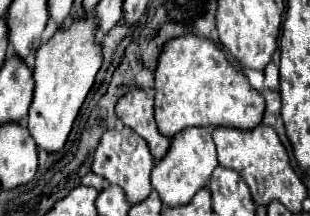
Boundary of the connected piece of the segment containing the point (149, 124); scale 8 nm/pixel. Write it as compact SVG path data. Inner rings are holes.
M131 90L127 92L115 106L115 112L119 120L135 130L139 136L143 136L149 144L149 150L155 160L163 158L171 146L171 140L159 134L157 122L153 118L153 98L147 96L143 90Z

